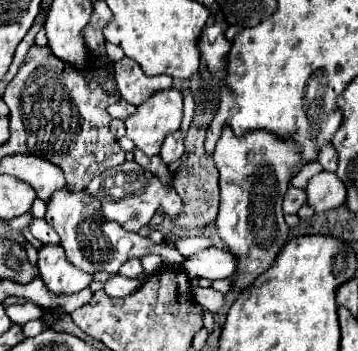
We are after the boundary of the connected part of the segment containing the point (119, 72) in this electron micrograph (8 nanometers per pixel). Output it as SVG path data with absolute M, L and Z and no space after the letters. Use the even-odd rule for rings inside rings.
M128 57L116 61L114 65L116 65L116 83L118 83L118 89L120 89L122 97L128 103L132 103L132 105L140 105L152 93L156 93L158 89L164 87L162 75L158 75L158 77L144 75L142 69L138 69L138 65L132 59L128 59Z

